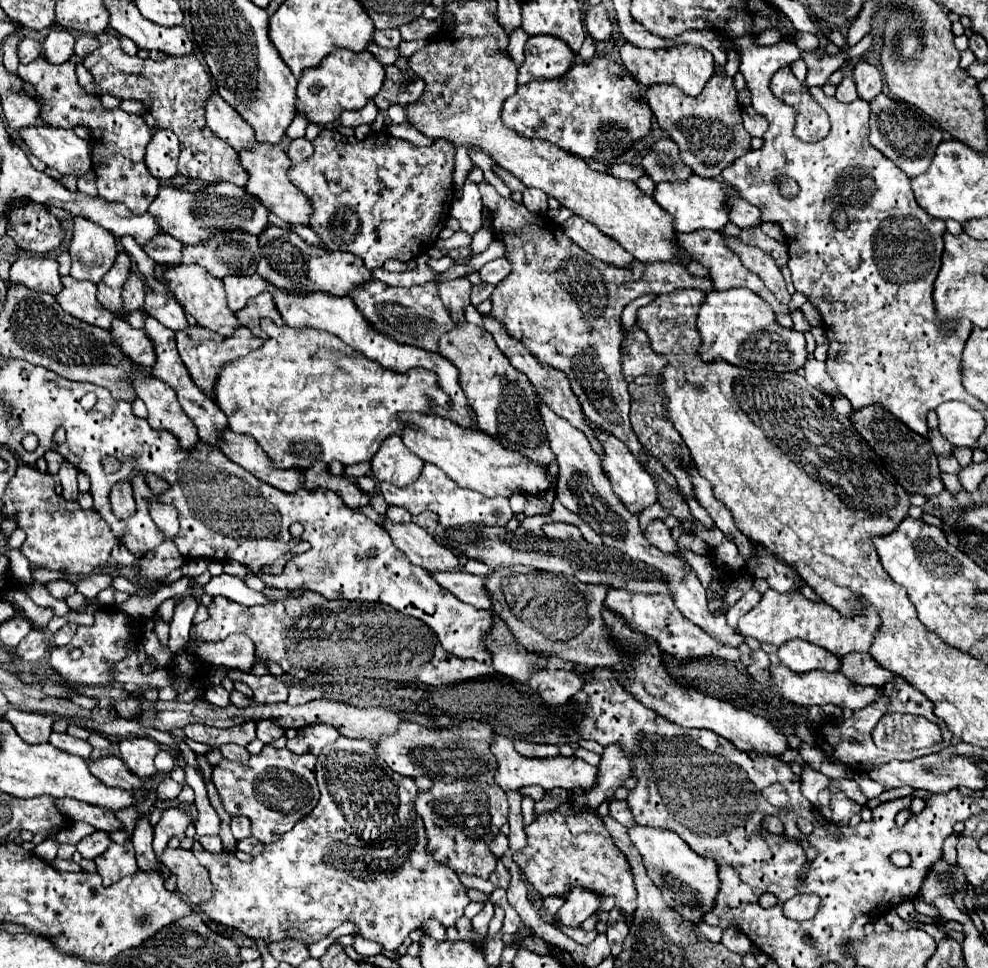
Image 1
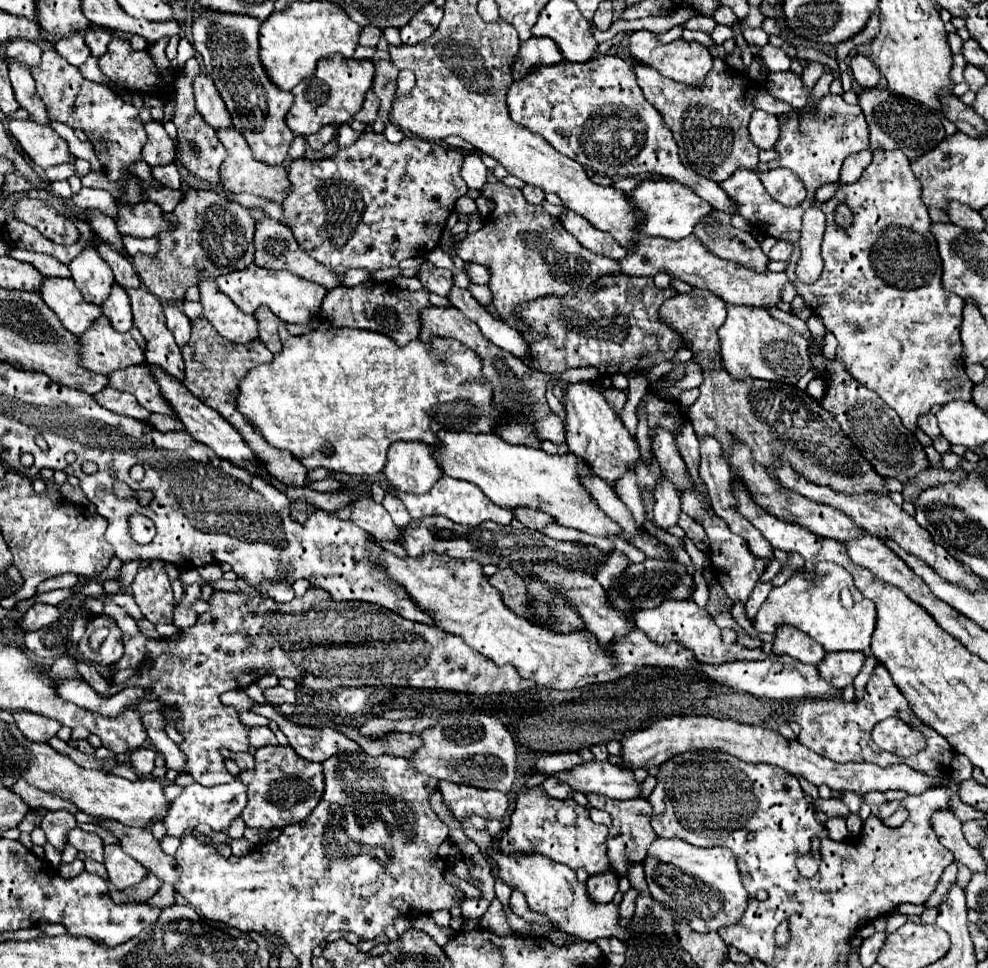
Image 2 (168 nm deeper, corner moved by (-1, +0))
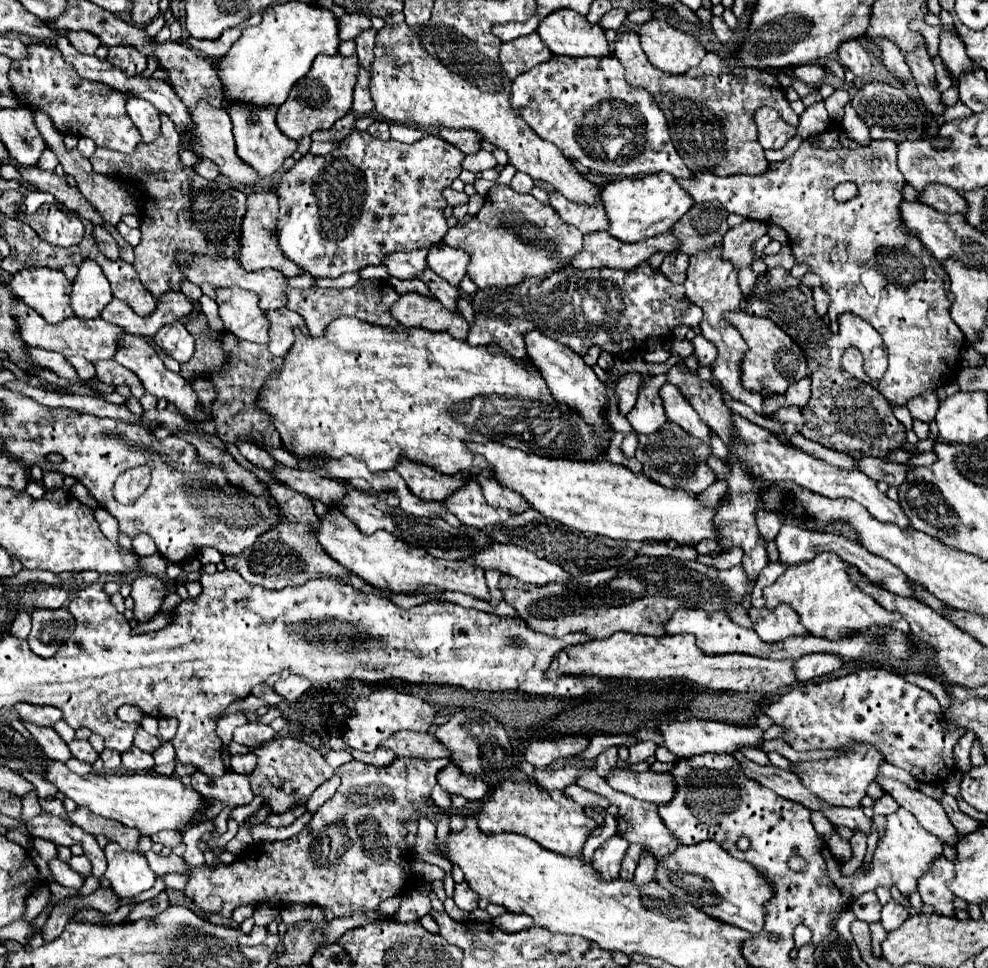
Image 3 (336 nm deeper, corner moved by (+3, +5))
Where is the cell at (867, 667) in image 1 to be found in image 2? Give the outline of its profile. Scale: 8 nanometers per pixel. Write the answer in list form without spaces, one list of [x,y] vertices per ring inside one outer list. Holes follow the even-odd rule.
[[[847,651],[847,653],[827,653],[825,661],[821,661],[817,669],[821,671],[821,677],[825,677],[825,681],[837,685],[837,689],[845,689],[845,685],[851,685],[855,681],[863,665],[865,653]]]

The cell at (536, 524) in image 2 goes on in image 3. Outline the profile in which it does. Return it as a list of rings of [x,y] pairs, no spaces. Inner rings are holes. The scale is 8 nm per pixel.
[[[477,474],[475,478],[477,478],[479,486],[483,488],[485,500],[487,500],[491,506],[509,508],[513,514],[521,514],[521,512],[527,508],[523,496],[519,496],[519,494],[513,492],[513,490],[507,490],[507,488],[503,488],[503,486],[499,486],[497,480],[491,480],[491,478],[483,476],[483,474]]]

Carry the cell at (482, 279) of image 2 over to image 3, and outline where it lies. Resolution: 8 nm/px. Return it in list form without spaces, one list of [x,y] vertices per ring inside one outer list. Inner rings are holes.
[[[445,244],[429,248],[427,266],[453,286],[459,286],[461,278],[467,274],[467,264],[469,256],[465,254],[465,250],[449,248]]]

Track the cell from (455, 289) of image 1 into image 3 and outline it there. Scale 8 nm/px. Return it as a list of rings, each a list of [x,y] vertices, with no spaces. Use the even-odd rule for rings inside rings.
[[[427,248],[413,250],[413,252],[391,252],[385,256],[383,264],[385,264],[389,276],[407,280],[407,278],[415,278],[417,272],[427,268],[425,256],[427,256]]]

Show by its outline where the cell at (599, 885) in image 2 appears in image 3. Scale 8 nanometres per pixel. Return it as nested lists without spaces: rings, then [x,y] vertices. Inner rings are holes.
[[[615,834],[613,838],[603,842],[603,846],[599,846],[595,850],[593,866],[603,876],[603,880],[611,880],[611,876],[619,876],[621,860],[623,860],[623,854],[627,852],[627,848],[629,848],[629,842],[623,840],[619,834]]]

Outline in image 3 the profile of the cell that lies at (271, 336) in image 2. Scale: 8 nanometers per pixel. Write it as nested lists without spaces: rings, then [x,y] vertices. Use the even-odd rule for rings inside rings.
[[[281,308],[281,310],[267,310],[267,318],[271,320],[271,330],[269,330],[269,350],[275,354],[275,356],[287,356],[287,352],[291,350],[293,342],[295,342],[295,336],[293,336],[293,330],[299,328],[303,334],[309,334],[307,332],[307,326],[303,322],[303,318],[289,310],[289,308]]]

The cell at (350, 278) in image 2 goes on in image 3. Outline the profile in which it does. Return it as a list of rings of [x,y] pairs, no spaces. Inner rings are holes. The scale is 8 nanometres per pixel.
[[[303,272],[295,278],[285,278],[285,280],[287,280],[287,286],[291,286],[291,288],[309,288],[313,284],[313,278],[307,272]]]

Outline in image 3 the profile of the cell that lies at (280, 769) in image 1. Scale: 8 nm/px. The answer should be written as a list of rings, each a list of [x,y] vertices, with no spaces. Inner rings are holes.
[[[295,738],[269,740],[267,744],[253,748],[253,754],[257,756],[257,768],[249,774],[251,790],[263,798],[263,804],[273,804],[273,812],[277,814],[305,804],[313,790],[335,774],[319,750]]]

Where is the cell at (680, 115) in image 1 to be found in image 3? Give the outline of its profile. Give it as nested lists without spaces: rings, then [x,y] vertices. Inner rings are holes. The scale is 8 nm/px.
[[[623,32],[619,36],[613,56],[625,66],[625,78],[629,84],[653,94],[657,106],[667,118],[673,146],[691,172],[713,172],[717,176],[765,172],[769,162],[757,142],[757,126],[753,118],[755,110],[761,106],[771,106],[791,126],[799,124],[799,116],[791,110],[779,80],[769,72],[749,70],[741,76],[733,76],[717,54],[707,54],[699,66],[683,74],[661,72],[651,66],[643,54],[639,34],[635,32]]]

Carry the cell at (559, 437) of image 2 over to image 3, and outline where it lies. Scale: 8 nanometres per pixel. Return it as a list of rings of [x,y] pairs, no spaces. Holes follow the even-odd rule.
[[[341,316],[337,318],[333,324],[329,324],[327,332],[323,338],[313,338],[313,336],[303,336],[301,330],[297,330],[297,340],[293,344],[293,348],[289,350],[289,356],[285,358],[283,370],[277,376],[271,376],[265,382],[265,388],[261,390],[261,398],[259,404],[267,410],[267,414],[271,416],[275,428],[281,434],[281,440],[285,444],[287,450],[291,450],[299,460],[309,460],[309,456],[321,456],[323,460],[329,458],[341,458],[345,454],[361,460],[367,464],[367,468],[373,474],[379,472],[389,472],[393,468],[397,468],[399,460],[415,460],[417,464],[425,464],[431,466],[437,472],[443,472],[447,476],[453,476],[457,472],[471,472],[473,468],[477,470],[485,470],[485,472],[493,472],[493,466],[487,464],[487,460],[480,455],[474,454],[467,447],[467,442],[477,442],[477,444],[487,444],[487,442],[499,442],[503,446],[509,448],[519,448],[523,452],[531,452],[531,454],[539,454],[539,456],[555,456],[555,458],[575,458],[575,460],[583,460],[583,462],[595,462],[599,460],[607,448],[609,448],[609,428],[605,430],[605,434],[593,436],[593,426],[589,426],[575,410],[571,410],[567,404],[559,404],[555,402],[555,398],[551,396],[543,376],[537,370],[527,370],[525,366],[531,364],[529,356],[525,358],[513,358],[507,354],[491,354],[487,348],[483,346],[469,346],[465,340],[457,340],[445,332],[425,332],[423,328],[403,328],[401,324],[397,324],[395,328],[381,328],[381,326],[371,326],[367,322],[361,322],[357,318],[351,316]]]

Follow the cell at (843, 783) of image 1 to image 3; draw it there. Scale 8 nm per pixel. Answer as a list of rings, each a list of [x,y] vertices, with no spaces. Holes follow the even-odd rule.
[[[883,796],[881,800],[877,800],[877,802],[875,802],[873,810],[875,810],[875,814],[889,814],[889,812],[899,810],[899,804],[897,804],[891,796]]]

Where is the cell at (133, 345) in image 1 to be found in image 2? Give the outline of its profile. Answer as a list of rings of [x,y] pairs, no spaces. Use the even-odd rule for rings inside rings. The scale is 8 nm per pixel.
[[[99,317],[81,337],[79,363],[95,373],[111,375],[117,369],[143,365],[143,349],[129,333],[119,333],[107,317]]]

